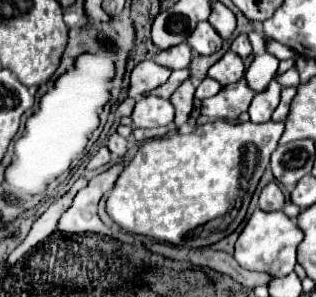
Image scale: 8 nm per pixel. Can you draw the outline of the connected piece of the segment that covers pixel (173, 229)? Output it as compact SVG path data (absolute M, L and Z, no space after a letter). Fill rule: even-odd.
M218 120L196 128L192 134L150 140L122 170L108 194L106 210L120 228L132 234L184 246L190 232L234 208L240 192L242 156L254 148L258 160L266 160L276 150L282 132L284 122L230 124Z

